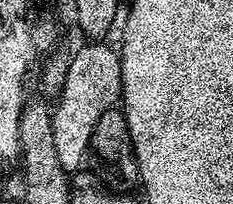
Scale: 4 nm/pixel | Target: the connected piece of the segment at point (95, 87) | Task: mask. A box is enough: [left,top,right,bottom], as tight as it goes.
[52,40,122,172]

